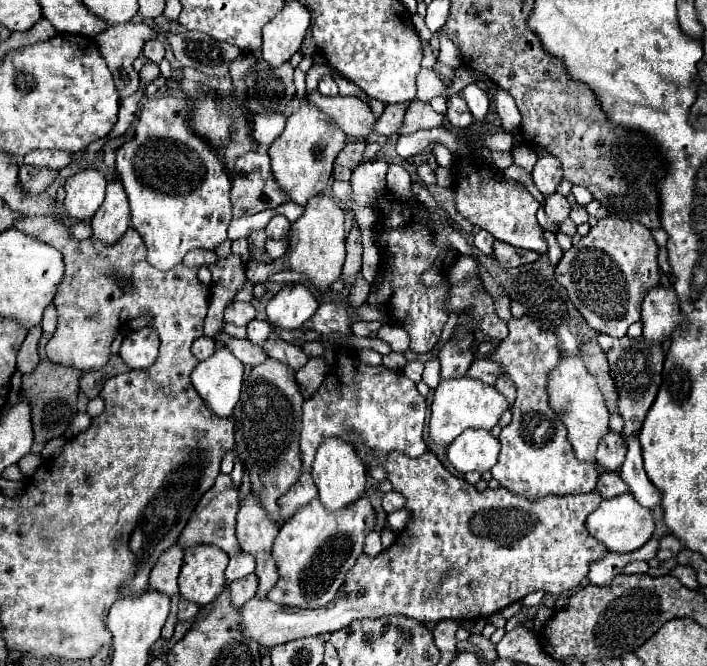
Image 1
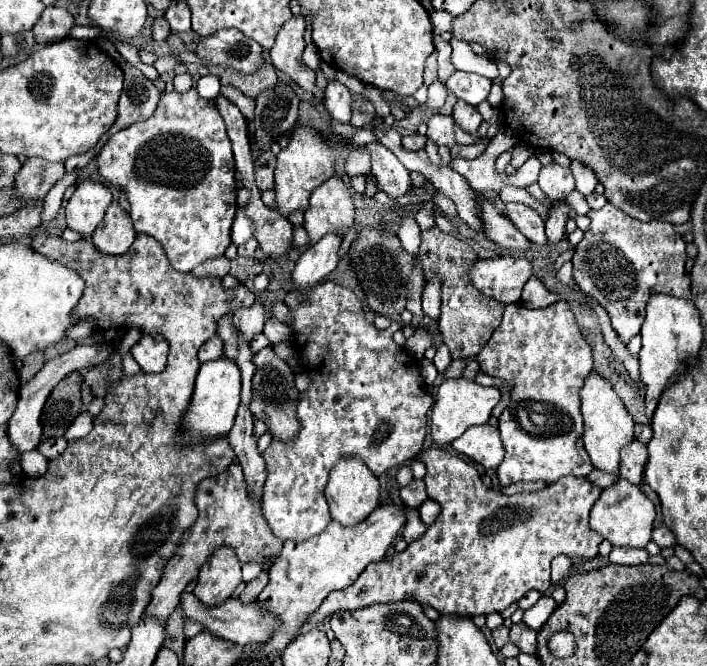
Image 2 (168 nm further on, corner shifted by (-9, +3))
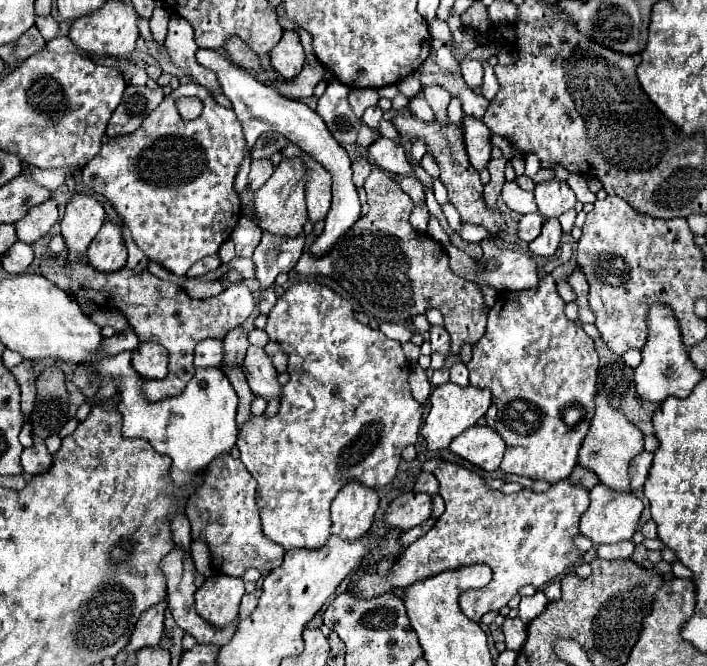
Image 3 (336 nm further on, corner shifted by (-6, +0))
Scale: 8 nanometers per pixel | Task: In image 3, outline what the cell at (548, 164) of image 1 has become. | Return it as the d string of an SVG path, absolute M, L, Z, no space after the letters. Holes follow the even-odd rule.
M556 178L550 182L536 184L534 198L536 198L538 212L544 218L558 218L566 210L572 210L576 204L576 196L572 188L566 182L560 182Z

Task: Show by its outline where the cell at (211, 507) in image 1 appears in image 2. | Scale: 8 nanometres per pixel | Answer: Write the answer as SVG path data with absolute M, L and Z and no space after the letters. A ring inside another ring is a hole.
M229 465L223 473L219 473L217 477L205 479L199 483L197 487L197 495L195 495L195 505L199 509L199 517L197 521L183 533L181 543L177 547L175 557L165 565L163 577L159 581L159 585L153 589L153 597L151 603L147 605L145 613L147 615L155 615L157 619L165 621L173 609L179 605L181 601L181 593L187 587L189 581L193 581L197 577L197 571L201 569L201 565L213 555L215 549L219 549L221 545L229 545L235 549L237 557L241 563L249 563L249 561L257 561L263 563L265 557L275 559L283 547L283 541L277 539L267 521L261 515L261 509L255 507L249 497L247 497L247 487L245 487L245 477L239 465Z

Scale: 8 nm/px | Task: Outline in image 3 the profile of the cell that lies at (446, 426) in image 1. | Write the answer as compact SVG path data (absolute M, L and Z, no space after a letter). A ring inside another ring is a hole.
M444 384L438 386L430 392L430 412L426 416L426 422L422 426L422 436L428 444L428 450L442 450L448 448L448 444L452 442L452 438L456 438L458 434L462 434L464 430L472 428L478 418L482 418L486 414L486 410L490 408L490 390L482 390L482 388L472 388L472 386L458 386L458 384Z

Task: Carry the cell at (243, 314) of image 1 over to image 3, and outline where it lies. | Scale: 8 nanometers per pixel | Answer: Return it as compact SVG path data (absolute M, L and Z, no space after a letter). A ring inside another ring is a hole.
M242 326L230 330L230 334L222 340L224 344L224 360L222 360L222 366L240 366L244 354L246 354L246 348L250 346L248 338L246 338L246 330Z

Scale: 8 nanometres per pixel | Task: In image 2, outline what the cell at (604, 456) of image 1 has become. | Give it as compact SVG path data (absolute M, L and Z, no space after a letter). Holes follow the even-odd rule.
M633 439L621 451L619 475L625 477L627 481L633 481L635 485L639 485L643 469L645 469L645 463L647 463L647 445L637 441L637 439Z

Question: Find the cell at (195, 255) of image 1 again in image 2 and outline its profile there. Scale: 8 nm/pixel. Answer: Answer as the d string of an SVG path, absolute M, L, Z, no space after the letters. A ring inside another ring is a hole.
M223 255L219 259L209 259L207 263L201 263L199 267L195 267L191 271L197 277L205 277L205 275L215 275L215 277L225 277L229 273L229 259Z

